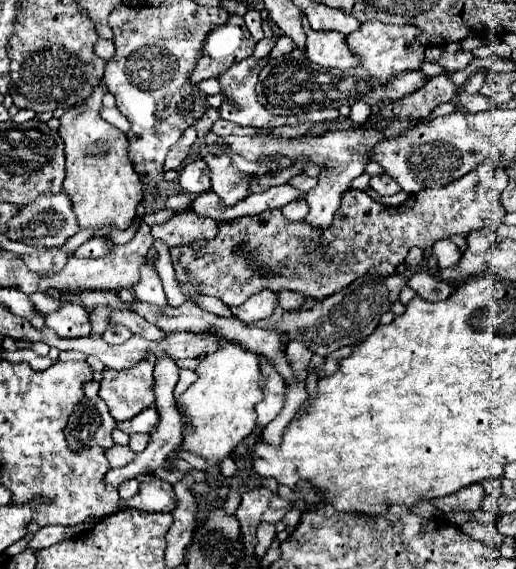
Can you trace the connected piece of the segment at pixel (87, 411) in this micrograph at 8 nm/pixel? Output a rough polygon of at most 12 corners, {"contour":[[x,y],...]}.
{"contour":[[85,398],[65,426],[71,450],[113,446],[117,422],[101,398]]}

